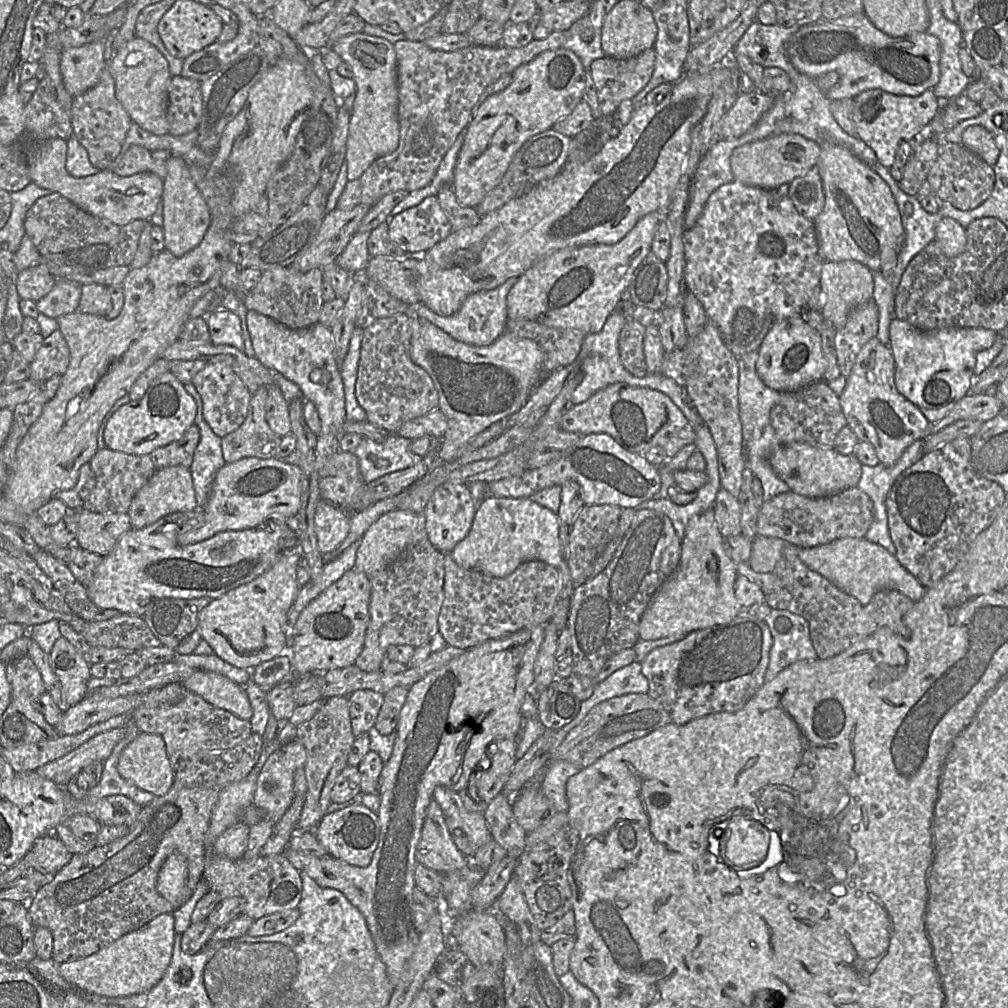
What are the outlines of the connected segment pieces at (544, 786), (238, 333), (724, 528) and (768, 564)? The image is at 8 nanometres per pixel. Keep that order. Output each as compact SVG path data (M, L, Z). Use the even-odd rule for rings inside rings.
M552 760L540 778L540 788L543 794L551 801L556 811L567 811L568 800L566 784L570 777L582 769L565 760Z
M220 308L209 312L205 318L211 342L232 346L240 351L244 350L241 319L235 313Z
M723 488L716 494L714 503L715 521L723 538L740 534L740 504L738 497Z
M756 536L748 564L756 573L772 573L781 558L785 541L777 537Z

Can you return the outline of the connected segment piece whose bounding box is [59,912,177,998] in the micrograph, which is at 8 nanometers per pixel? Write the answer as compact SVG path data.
M162 913L87 957L61 963L59 973L86 994L110 998L141 994L162 978L171 960L176 936L173 913Z

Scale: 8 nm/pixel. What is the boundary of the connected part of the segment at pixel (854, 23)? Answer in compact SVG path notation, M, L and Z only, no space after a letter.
M864 13L824 20L800 26L790 36L784 51L792 65L802 74L815 80L828 72L838 73L838 81L825 91L831 101L854 98L864 91L881 89L895 95L918 96L933 88L940 79L940 40L928 32L914 33L904 37L892 37L879 30Z

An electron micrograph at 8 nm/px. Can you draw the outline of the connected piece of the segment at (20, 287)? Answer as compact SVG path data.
M43 261L19 271L15 285L20 299L36 302L54 288L56 280Z

